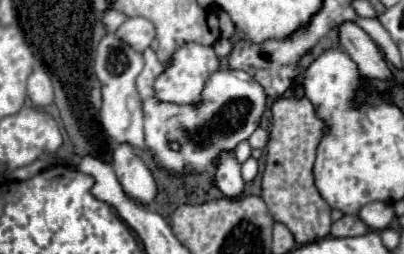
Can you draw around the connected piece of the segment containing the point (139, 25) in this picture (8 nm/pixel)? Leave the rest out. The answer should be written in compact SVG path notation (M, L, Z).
M130 17L124 21L122 27L118 27L116 35L120 35L120 39L124 39L124 43L128 43L130 47L134 47L136 51L144 51L154 35L156 35L156 29L152 25L152 21L144 19L144 17Z

